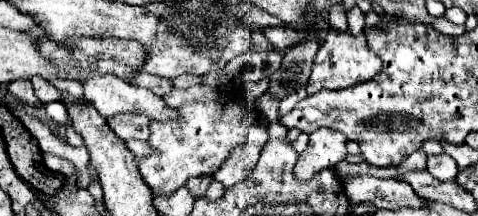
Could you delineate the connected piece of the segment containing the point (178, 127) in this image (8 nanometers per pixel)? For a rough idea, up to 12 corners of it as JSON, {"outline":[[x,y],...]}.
{"outline":[[231,94],[150,124],[158,154],[144,182],[172,194],[214,176],[244,142],[246,108]]}

